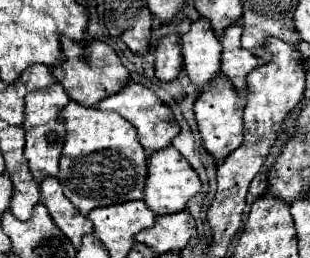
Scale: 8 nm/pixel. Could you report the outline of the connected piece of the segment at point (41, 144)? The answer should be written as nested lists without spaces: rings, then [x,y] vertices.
[[[59,83],[25,95],[25,123],[23,123],[25,159],[29,161],[29,169],[37,183],[41,183],[45,177],[59,175],[59,157],[63,151],[63,141],[65,141],[65,125],[59,115],[67,103],[69,103],[69,97]]]

